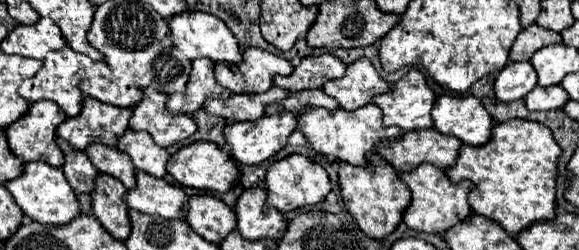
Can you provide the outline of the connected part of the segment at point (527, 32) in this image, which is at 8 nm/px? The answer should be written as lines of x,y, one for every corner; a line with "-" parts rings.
531,24
527,28
523,28
519,32
519,36
515,38
515,44
509,50
509,60
511,62
523,62
523,60
531,60
531,56
543,48
543,46
551,46
551,44
559,44
561,42
561,34
541,28
537,24

